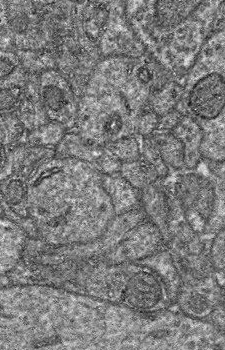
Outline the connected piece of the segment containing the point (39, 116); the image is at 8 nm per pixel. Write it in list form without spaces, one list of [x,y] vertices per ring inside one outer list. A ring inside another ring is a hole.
[[[28,74],[24,99],[18,110],[19,120],[25,131],[31,132],[46,125],[49,119],[39,94],[39,75]]]

